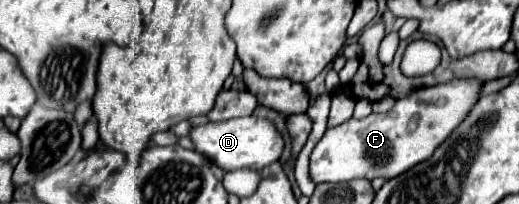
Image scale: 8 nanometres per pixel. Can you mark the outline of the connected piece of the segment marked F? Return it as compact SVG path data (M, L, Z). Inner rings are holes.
M452 79L434 87L416 89L408 97L396 101L396 105L386 113L370 113L362 121L348 119L338 127L326 129L324 137L318 141L310 155L310 177L314 183L322 181L352 181L374 177L392 179L410 167L432 157L434 149L440 147L448 135L470 115L480 99L482 91L480 79ZM414 121L414 129L410 123Z

